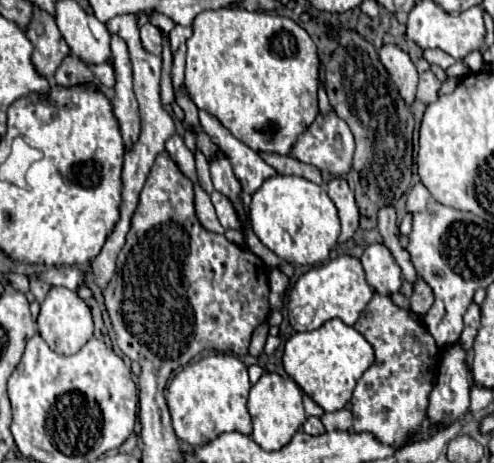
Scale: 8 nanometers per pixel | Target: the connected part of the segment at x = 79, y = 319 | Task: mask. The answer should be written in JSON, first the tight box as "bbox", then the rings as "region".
{"bbox":[38,286,94,354],"region":[[[52,286],[40,304],[40,314],[38,314],[38,330],[40,336],[48,342],[48,346],[58,352],[58,354],[76,354],[90,338],[94,332],[94,320],[88,304],[74,292],[66,290],[62,286]]]}

